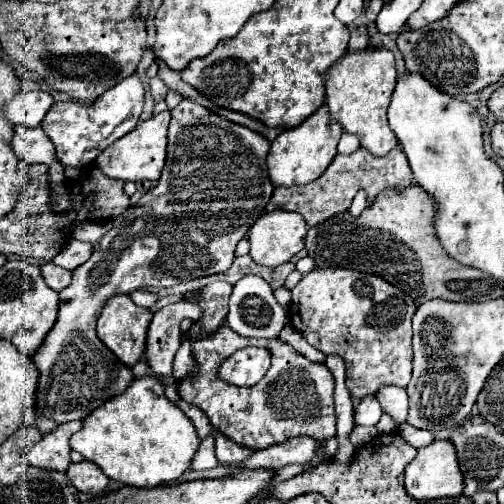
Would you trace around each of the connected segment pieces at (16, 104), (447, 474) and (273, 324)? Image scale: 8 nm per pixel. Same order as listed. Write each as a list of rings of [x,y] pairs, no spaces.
[[[20,91],[4,105],[4,117],[16,127],[36,127],[52,107],[52,97],[46,91]]]
[[[446,439],[442,441],[434,441],[428,447],[420,447],[418,455],[414,457],[414,461],[406,467],[404,471],[406,481],[404,487],[408,491],[408,495],[416,501],[428,501],[428,499],[442,499],[442,497],[458,497],[464,489],[462,483],[462,473],[456,461],[456,453],[452,443],[448,443]]]
[[[244,275],[234,283],[230,303],[228,303],[228,317],[226,323],[242,337],[262,337],[262,339],[276,339],[286,325],[286,311],[278,305],[272,295],[272,287],[260,275]]]

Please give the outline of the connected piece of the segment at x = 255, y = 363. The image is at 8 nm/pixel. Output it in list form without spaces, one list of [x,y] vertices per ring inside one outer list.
[[[236,351],[228,359],[224,359],[218,367],[220,379],[236,385],[236,387],[252,387],[256,385],[268,371],[270,355],[268,351]]]

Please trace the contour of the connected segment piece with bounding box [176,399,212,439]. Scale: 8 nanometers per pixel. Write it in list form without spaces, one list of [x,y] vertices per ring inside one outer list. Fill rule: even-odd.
[[[180,399],[176,405],[178,405],[178,407],[188,415],[188,419],[194,423],[196,433],[198,433],[198,437],[200,437],[200,439],[204,439],[206,435],[210,435],[210,433],[212,433],[212,425],[210,425],[208,417],[206,417],[198,407],[194,407],[194,405],[190,405],[190,403],[182,401],[182,399]]]

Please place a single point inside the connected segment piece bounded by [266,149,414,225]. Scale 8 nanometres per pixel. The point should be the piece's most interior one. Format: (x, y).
(331, 194)

